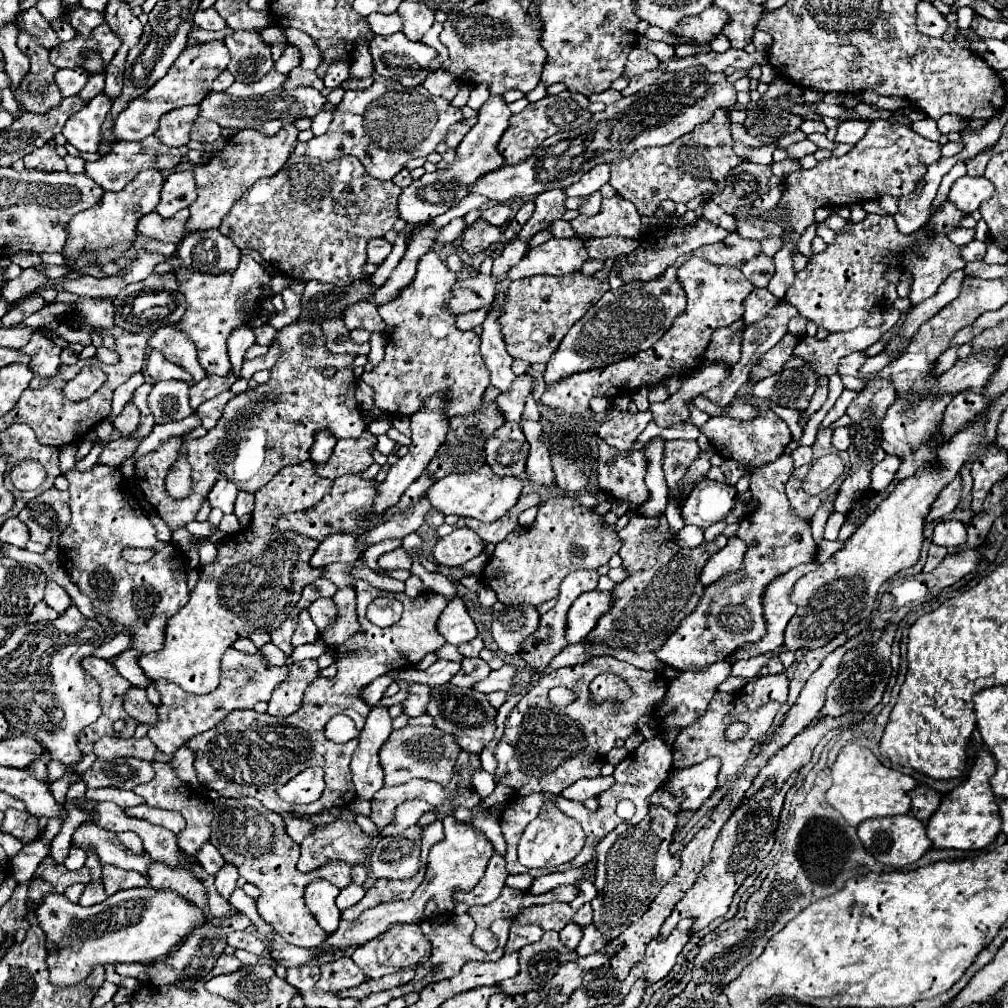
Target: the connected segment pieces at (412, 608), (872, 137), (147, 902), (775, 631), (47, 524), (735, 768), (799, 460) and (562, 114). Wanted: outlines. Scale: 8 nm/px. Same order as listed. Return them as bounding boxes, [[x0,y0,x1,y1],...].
[[186,563,452,815],[768,121,940,299],[28,879,206,987],[732,561,818,661],[18,487,70,547],[672,693,780,785],[790,447,812,469],[498,91,592,165]]

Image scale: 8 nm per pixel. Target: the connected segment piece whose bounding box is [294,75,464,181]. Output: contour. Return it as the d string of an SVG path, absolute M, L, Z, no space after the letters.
M372 75L374 83L362 91L346 91L342 103L334 111L334 119L328 131L306 143L298 143L294 155L308 155L322 161L334 161L344 155L360 159L368 175L390 181L398 171L404 169L412 157L426 157L446 137L450 125L462 121L462 111L452 107L450 101L428 95L422 85L404 87L382 75Z

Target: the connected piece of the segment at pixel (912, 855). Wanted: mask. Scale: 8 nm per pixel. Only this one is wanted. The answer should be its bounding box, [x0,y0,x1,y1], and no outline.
[858,815,930,867]

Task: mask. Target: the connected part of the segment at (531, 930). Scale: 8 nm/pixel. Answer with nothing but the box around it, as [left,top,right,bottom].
[506,919,544,953]

